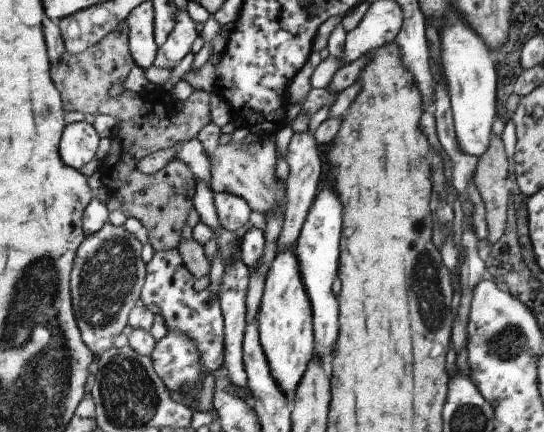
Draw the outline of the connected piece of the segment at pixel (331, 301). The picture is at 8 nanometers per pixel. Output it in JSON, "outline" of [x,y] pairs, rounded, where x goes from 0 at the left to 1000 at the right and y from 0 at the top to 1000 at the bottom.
{"outline":[[[599,426],[596,444],[586,447],[579,458],[559,516],[546,560],[546,600],[553,616],[563,676],[575,701],[579,815],[599,843],[603,861],[610,861],[610,815],[614,815],[614,796],[618,796],[621,759],[625,759],[625,741],[621,741],[625,708],[621,708],[621,690],[610,676],[610,657],[625,625],[625,565],[629,565],[625,551],[629,551],[629,468],[621,463],[621,449],[610,440],[610,431]]]}

